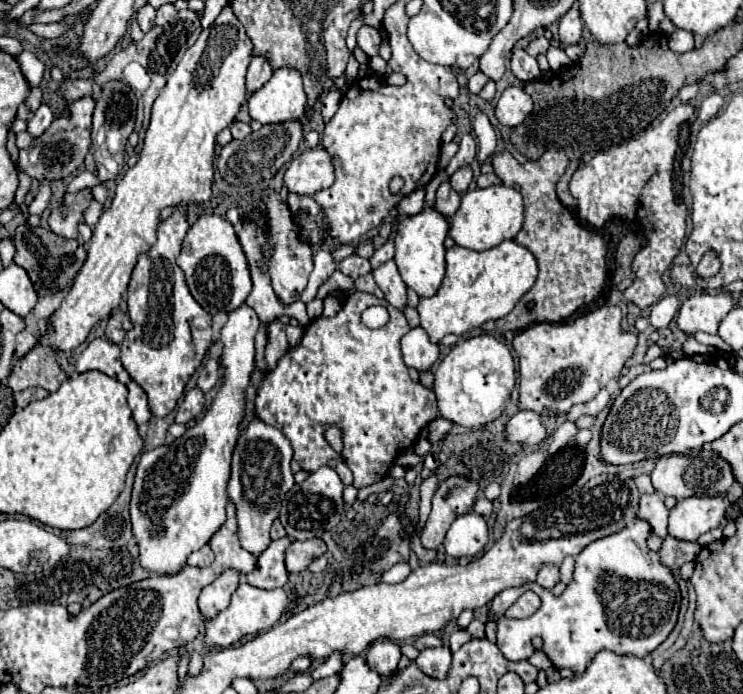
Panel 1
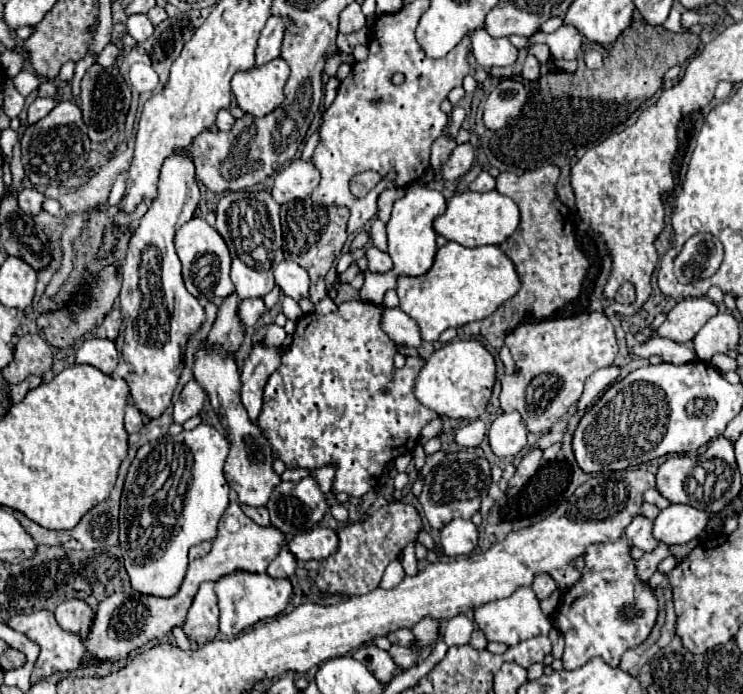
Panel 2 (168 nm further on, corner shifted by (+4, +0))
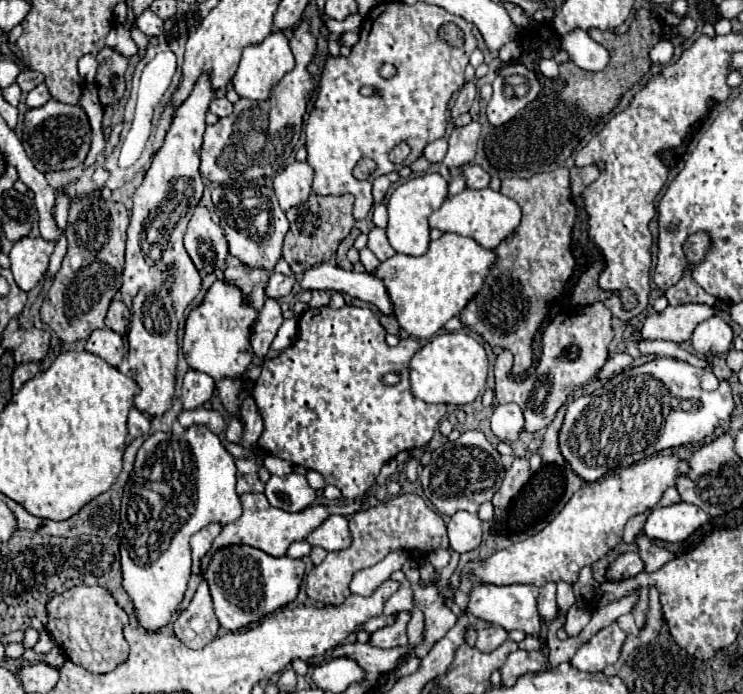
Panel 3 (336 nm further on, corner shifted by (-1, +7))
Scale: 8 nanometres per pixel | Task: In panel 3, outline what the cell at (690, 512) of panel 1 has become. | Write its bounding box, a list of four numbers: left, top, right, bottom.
[644,502,708,542]

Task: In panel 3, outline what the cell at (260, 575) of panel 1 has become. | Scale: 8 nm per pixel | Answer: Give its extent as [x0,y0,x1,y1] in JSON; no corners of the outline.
[286,540,312,558]

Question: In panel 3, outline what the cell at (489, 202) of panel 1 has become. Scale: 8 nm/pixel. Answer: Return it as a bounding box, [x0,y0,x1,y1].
[430,188,522,248]

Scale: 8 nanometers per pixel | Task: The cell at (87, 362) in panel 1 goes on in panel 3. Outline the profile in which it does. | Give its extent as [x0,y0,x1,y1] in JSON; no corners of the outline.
[86,328,124,366]

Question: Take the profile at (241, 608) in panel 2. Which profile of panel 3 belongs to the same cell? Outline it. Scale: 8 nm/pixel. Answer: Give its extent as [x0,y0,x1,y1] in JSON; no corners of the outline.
[206,546,304,632]

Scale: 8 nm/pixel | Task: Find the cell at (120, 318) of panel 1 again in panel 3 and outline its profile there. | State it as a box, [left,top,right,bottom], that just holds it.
[106,300,130,334]

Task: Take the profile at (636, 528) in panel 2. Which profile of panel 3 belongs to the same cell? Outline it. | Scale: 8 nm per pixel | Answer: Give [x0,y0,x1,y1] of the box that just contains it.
[634,532,674,572]

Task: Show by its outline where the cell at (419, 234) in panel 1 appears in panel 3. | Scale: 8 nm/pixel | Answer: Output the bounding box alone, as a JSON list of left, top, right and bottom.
[388,174,448,256]

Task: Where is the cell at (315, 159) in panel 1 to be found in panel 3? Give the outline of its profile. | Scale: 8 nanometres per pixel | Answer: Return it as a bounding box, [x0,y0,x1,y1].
[274,160,314,210]

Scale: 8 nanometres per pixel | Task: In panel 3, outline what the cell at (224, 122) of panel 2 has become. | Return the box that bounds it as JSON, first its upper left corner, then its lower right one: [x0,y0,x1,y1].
[210,94,232,118]

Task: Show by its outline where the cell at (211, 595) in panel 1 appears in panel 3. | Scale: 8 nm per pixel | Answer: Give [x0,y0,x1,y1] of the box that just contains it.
[174,578,218,648]

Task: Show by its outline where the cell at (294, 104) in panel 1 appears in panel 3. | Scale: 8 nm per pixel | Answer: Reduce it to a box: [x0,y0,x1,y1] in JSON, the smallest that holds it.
[232,34,294,100]

